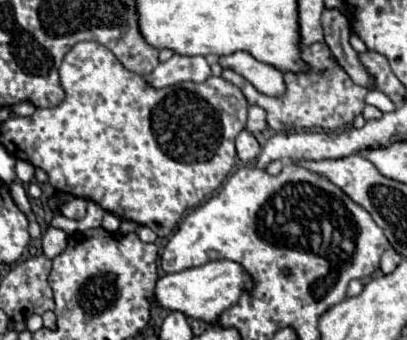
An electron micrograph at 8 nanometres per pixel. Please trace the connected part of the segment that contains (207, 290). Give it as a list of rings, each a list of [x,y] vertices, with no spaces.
[[[217,260],[199,268],[187,268],[175,274],[161,276],[155,284],[153,300],[169,312],[183,312],[187,318],[197,318],[209,324],[223,310],[233,306],[245,288],[251,288],[251,280],[243,272],[243,268],[231,260]]]

